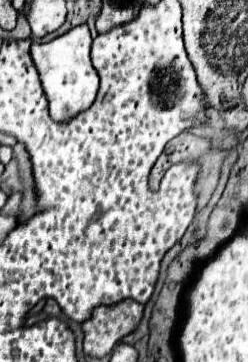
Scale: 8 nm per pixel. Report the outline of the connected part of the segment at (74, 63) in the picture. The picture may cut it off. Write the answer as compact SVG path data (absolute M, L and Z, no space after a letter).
M87 24L75 26L51 42L31 44L31 58L39 70L43 90L49 100L49 112L51 118L57 122L65 122L67 118L79 114L81 110L87 110L93 104L99 78L97 72L93 70L89 50L91 50L91 34Z

